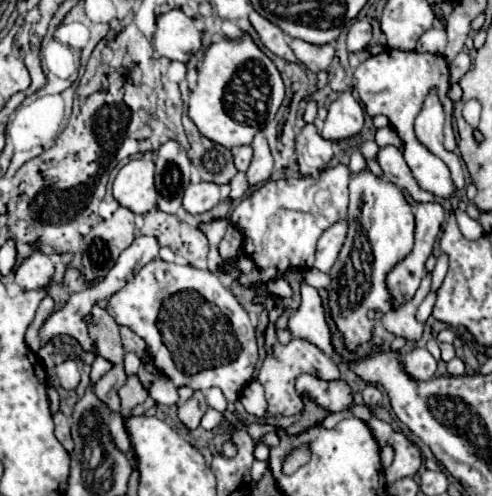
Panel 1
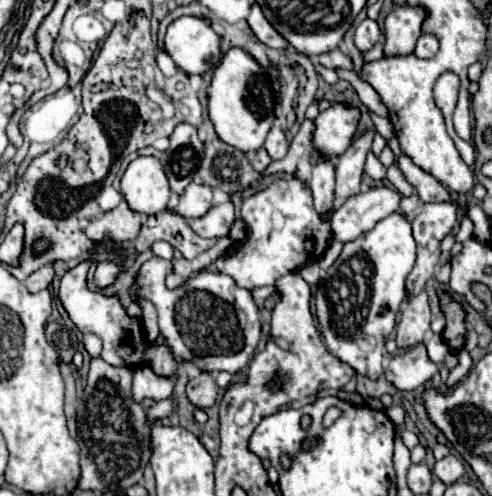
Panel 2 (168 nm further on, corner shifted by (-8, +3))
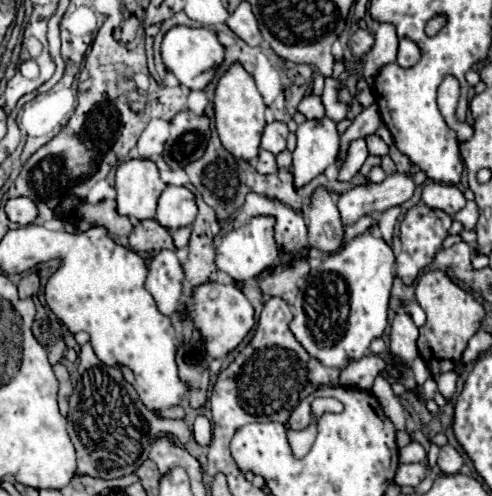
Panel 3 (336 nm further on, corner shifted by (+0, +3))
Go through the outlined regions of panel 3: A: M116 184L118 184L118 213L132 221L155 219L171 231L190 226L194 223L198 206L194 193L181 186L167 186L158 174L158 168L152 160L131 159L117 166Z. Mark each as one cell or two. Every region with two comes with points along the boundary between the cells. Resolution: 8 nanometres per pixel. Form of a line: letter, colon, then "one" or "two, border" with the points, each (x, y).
A: two, border (167, 186), (157, 199), (155, 218)

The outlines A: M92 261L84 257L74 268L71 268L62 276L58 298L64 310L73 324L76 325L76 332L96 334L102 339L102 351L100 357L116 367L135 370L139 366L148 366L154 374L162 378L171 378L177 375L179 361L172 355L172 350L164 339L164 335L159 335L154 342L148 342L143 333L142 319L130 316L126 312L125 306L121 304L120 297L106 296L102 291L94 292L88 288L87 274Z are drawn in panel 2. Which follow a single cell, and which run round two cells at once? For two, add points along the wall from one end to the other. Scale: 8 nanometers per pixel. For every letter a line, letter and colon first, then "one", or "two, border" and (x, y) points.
A: one

